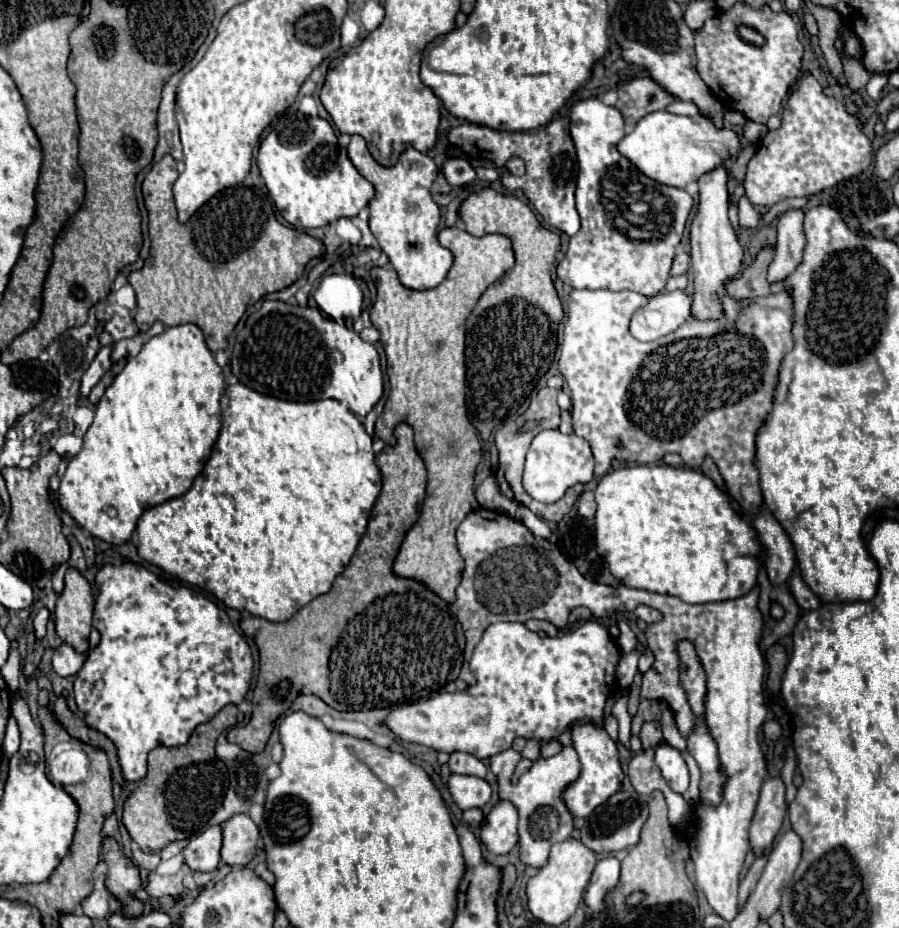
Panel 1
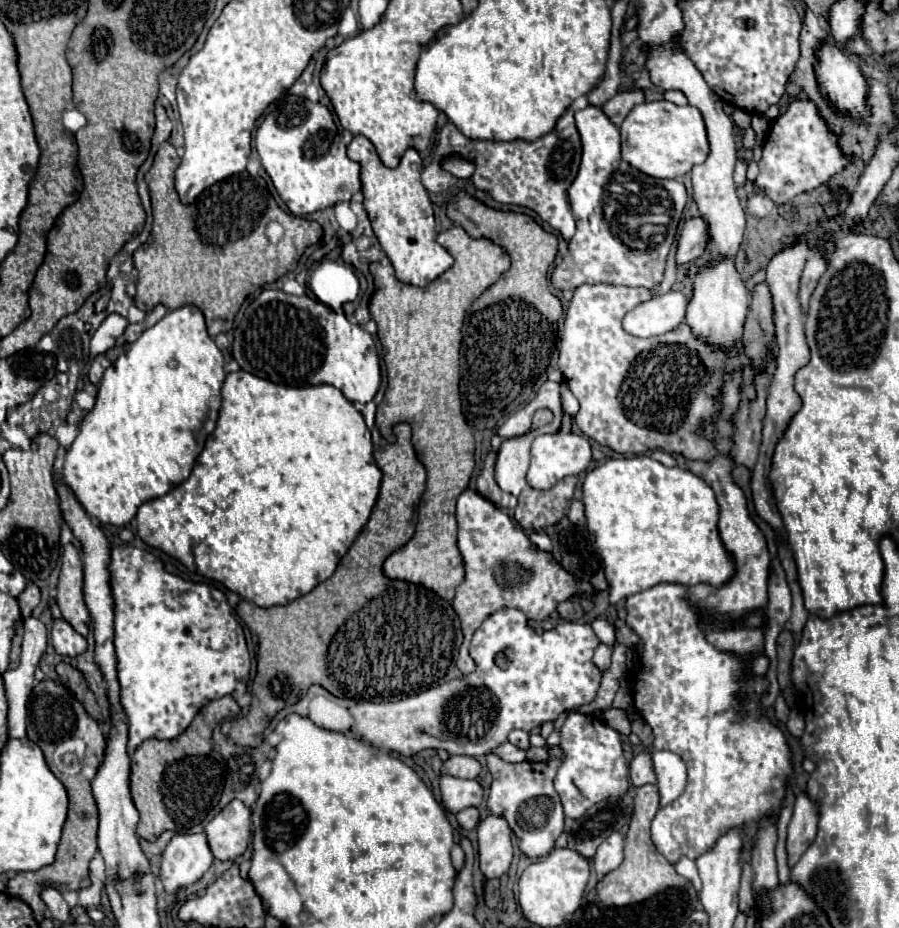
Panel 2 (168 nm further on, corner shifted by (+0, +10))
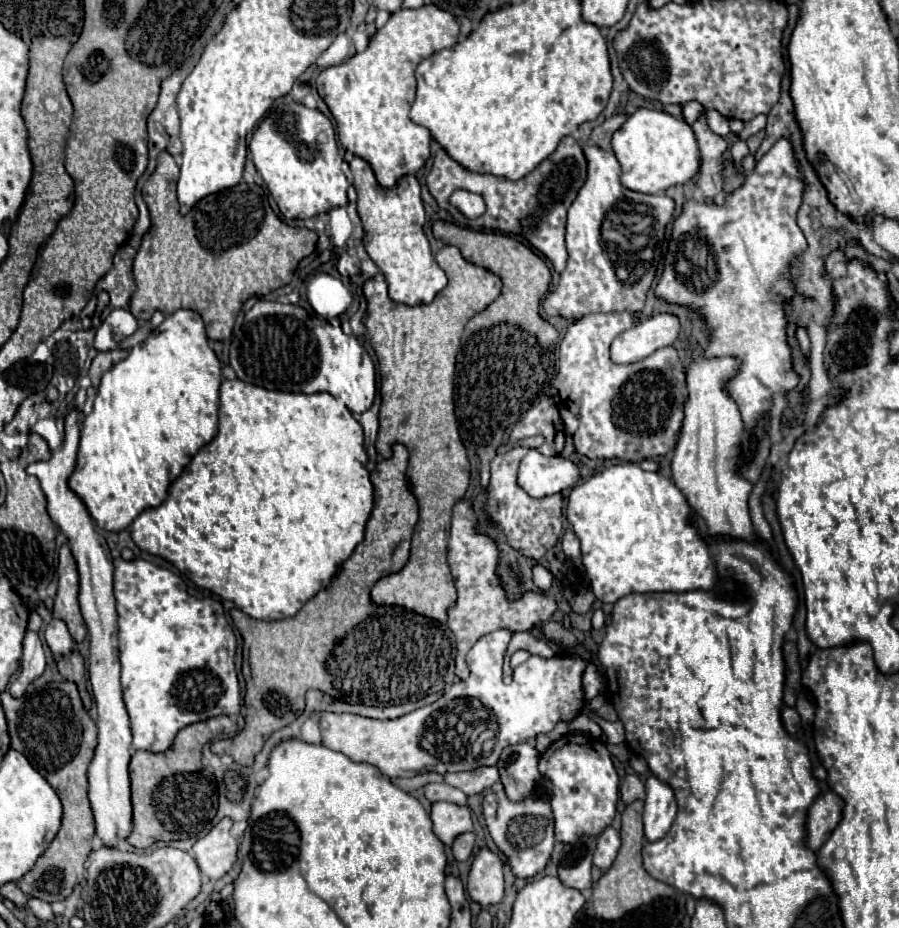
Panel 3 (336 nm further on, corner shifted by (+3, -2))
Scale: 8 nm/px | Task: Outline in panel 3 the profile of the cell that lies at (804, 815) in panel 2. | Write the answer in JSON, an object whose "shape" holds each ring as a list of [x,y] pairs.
{"shape":[[[828,792],[820,796],[808,812],[808,822],[806,822],[806,832],[808,832],[808,846],[812,850],[820,850],[820,846],[830,838],[838,822],[842,820],[842,798],[838,794]]]}

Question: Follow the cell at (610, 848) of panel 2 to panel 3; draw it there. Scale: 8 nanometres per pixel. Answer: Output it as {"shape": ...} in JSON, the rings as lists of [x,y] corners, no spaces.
{"shape":[[[608,826],[598,836],[598,846],[596,846],[596,852],[594,852],[594,864],[602,872],[606,872],[612,866],[618,850],[620,850],[620,836],[612,826]]]}

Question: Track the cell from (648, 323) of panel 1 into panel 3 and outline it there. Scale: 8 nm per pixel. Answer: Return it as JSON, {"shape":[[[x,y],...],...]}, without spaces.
{"shape":[[[656,314],[642,318],[636,326],[624,330],[610,346],[614,364],[632,364],[652,352],[670,346],[680,332],[680,322],[672,314]]]}

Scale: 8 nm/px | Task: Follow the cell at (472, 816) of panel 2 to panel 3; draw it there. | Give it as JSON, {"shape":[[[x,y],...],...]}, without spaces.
{"shape":[[[468,832],[468,834],[462,834],[456,838],[456,842],[452,844],[452,854],[458,862],[464,862],[470,858],[472,848],[474,848],[474,834]]]}

